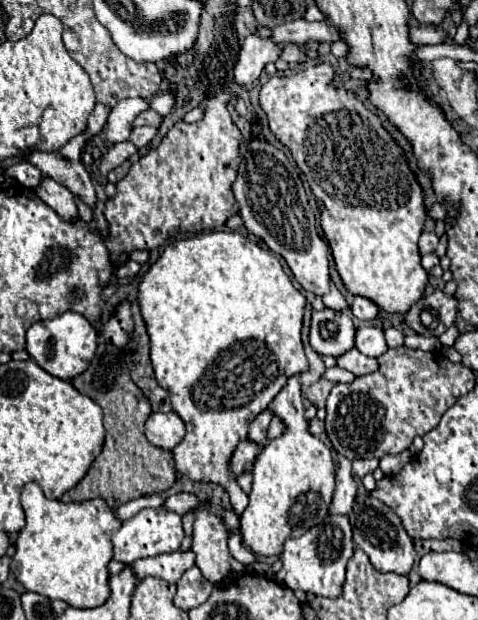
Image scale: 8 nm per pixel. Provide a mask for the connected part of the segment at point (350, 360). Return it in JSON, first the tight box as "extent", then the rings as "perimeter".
{"extent":[337,348,377,376],"perimeter":[[[353,348],[353,350],[349,350],[349,354],[343,354],[343,356],[337,358],[337,366],[353,372],[355,376],[363,376],[363,374],[377,370],[377,360],[363,356],[357,348]]]}

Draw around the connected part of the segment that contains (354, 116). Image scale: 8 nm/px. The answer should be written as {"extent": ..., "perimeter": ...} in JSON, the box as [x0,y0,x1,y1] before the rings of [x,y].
{"extent":[259,62,429,314],"perimeter":[[[319,62],[291,76],[269,78],[259,92],[259,104],[269,118],[271,132],[285,144],[319,200],[321,228],[331,246],[337,272],[345,288],[355,296],[365,296],[391,314],[407,314],[411,306],[423,298],[429,272],[421,266],[417,248],[423,232],[427,210],[425,192],[409,168],[403,148],[383,128],[381,118],[373,114],[353,92],[333,86],[335,66]]]}

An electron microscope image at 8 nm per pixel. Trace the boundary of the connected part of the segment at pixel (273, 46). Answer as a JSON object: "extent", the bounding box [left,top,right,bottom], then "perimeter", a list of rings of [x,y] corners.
{"extent":[235,34,283,86],"perimeter":[[[251,34],[251,38],[245,38],[235,66],[235,82],[249,86],[259,80],[265,64],[275,62],[281,56],[281,50],[283,48],[271,38],[259,38],[255,34]]]}

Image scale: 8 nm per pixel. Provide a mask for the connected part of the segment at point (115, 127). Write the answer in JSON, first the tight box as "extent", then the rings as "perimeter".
{"extent":[107,98,149,144],"perimeter":[[[125,98],[119,100],[115,108],[111,108],[107,118],[107,140],[111,144],[129,140],[131,134],[131,122],[137,114],[147,110],[149,104],[143,98]]]}

